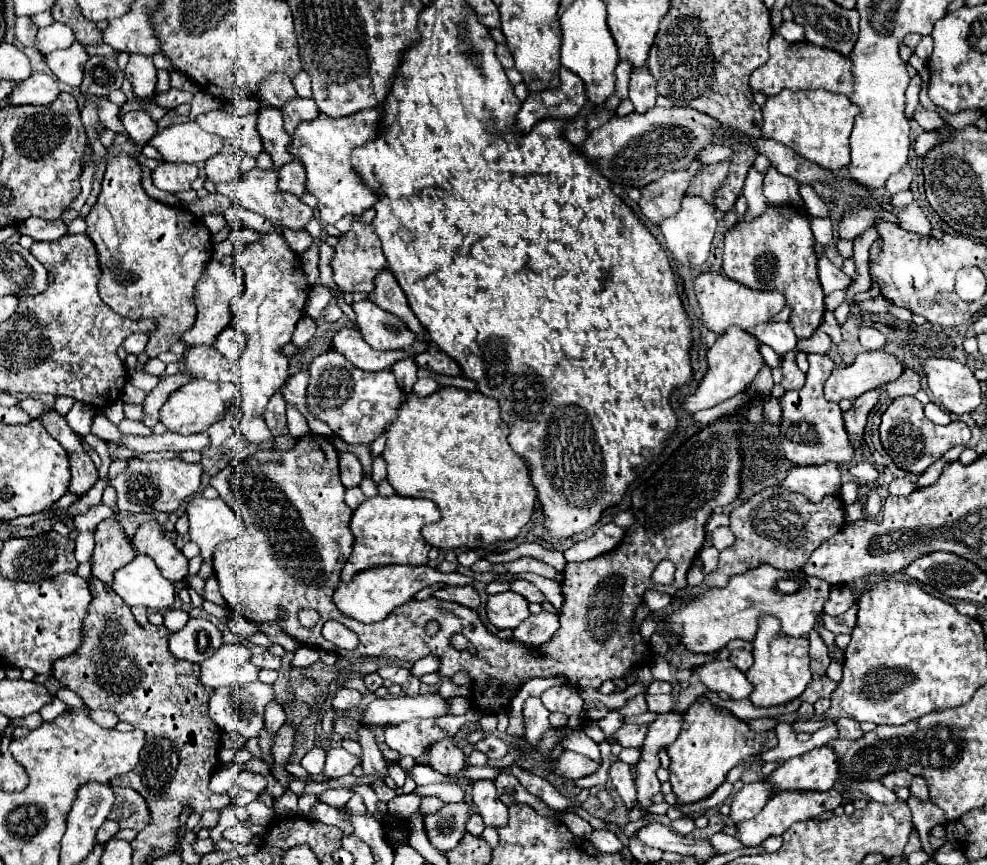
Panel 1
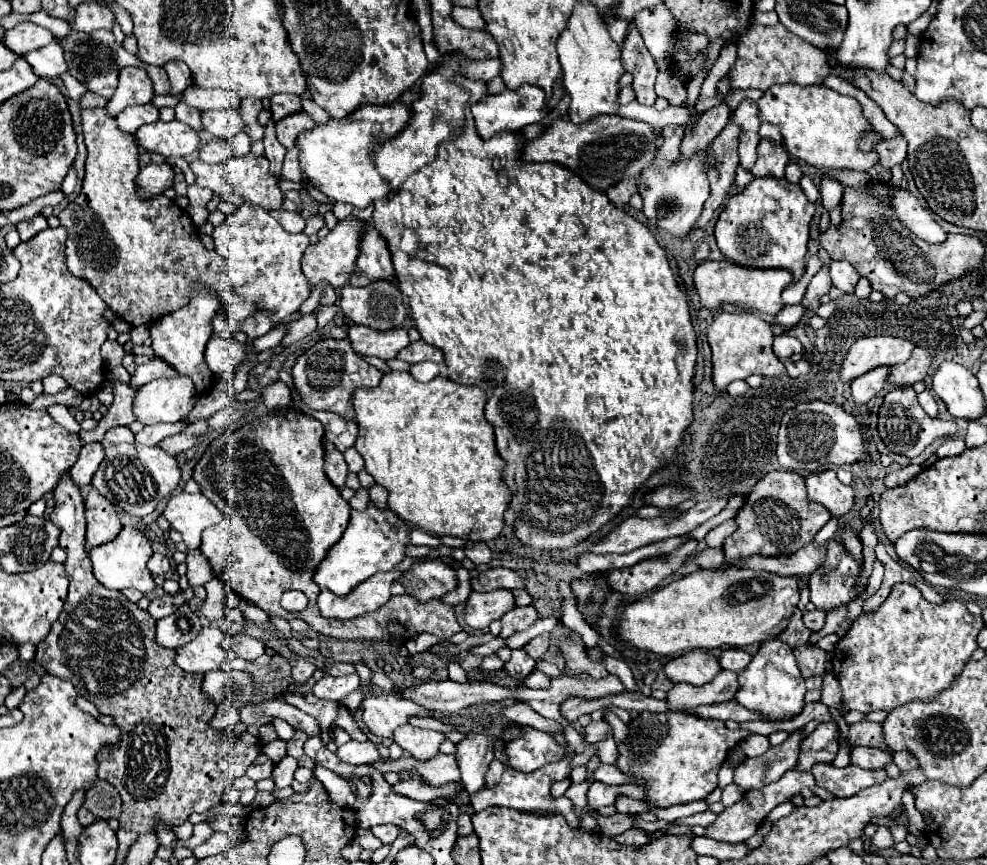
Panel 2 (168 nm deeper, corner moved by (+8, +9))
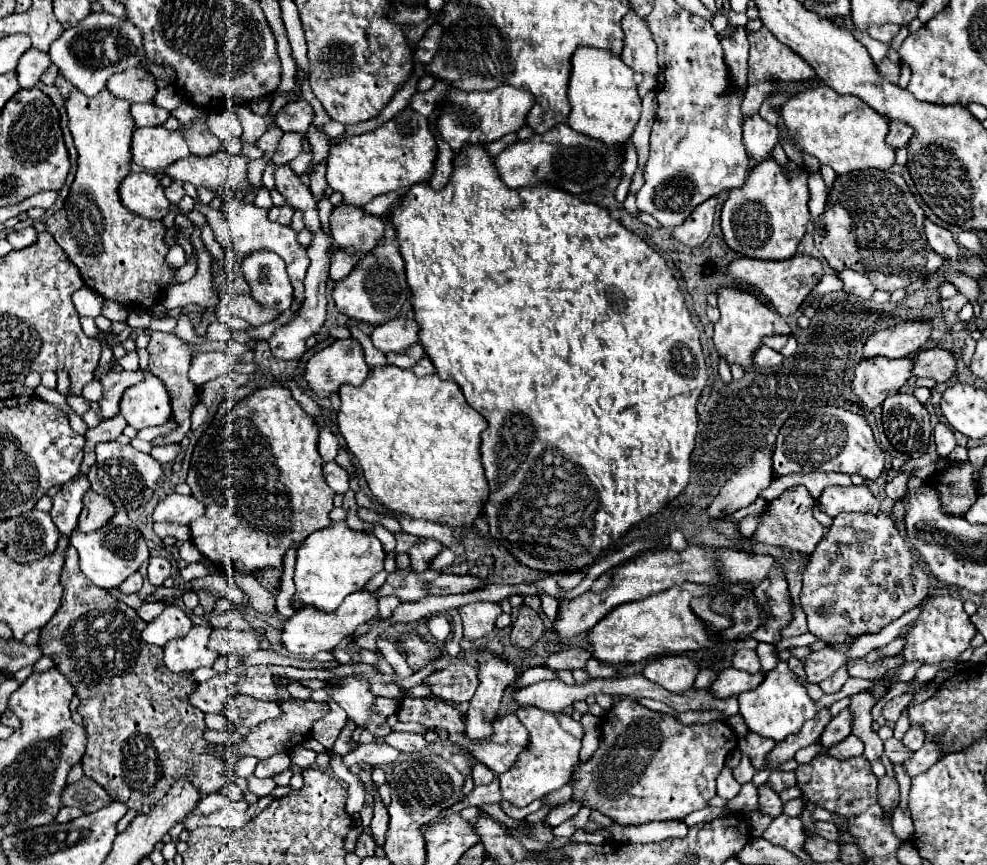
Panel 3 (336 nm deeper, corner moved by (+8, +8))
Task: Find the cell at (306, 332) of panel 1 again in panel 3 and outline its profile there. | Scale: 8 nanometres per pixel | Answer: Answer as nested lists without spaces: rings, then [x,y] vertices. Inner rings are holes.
[[[201,352],[193,356],[189,368],[189,380],[195,386],[203,386],[209,380],[215,380],[227,374],[233,366],[233,358],[225,352]]]

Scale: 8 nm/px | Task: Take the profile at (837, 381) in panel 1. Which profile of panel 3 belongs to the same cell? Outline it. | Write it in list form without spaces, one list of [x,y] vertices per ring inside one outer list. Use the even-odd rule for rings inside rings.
[[[911,320],[885,328],[869,336],[863,346],[863,356],[889,356],[905,358],[915,354],[931,336],[931,324],[923,320]]]

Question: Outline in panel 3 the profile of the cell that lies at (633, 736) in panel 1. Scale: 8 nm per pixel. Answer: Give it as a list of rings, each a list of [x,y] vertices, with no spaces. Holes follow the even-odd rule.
[[[521,706],[515,710],[515,716],[529,732],[529,744],[519,754],[517,764],[501,774],[501,796],[509,800],[513,806],[523,808],[529,806],[533,800],[543,798],[545,794],[565,786],[571,778],[575,764],[579,762],[583,726],[571,718],[569,712],[551,714],[547,710],[535,706]]]

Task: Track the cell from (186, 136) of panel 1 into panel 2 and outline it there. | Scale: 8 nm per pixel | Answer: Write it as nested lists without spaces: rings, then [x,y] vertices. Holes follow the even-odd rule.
[[[177,119],[143,125],[135,135],[141,147],[161,153],[163,157],[187,157],[201,145],[199,133]]]

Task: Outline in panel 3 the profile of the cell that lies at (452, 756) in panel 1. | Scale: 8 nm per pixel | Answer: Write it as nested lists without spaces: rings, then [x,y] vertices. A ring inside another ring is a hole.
[[[391,732],[385,742],[393,748],[397,748],[399,752],[417,752],[423,750],[427,746],[423,734],[407,734],[407,732]]]

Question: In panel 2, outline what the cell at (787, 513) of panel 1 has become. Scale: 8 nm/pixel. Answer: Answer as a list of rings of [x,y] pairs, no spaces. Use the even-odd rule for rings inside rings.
[[[771,471],[745,497],[743,507],[735,515],[737,531],[723,543],[727,563],[745,561],[751,555],[791,555],[805,547],[819,529],[829,521],[831,513],[821,503],[807,499],[803,477],[795,471]]]

